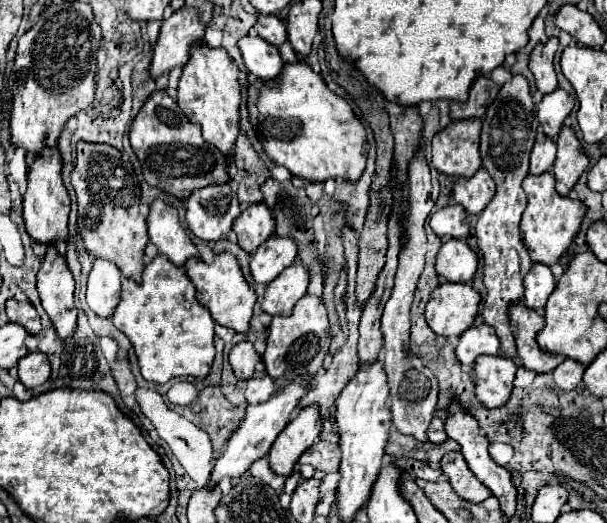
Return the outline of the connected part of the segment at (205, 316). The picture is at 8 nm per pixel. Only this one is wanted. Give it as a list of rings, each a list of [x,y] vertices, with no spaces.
[[[164,255],[144,267],[142,283],[124,277],[122,301],[112,315],[114,325],[130,339],[146,381],[168,383],[174,377],[204,379],[214,361],[214,321],[198,301],[196,291],[182,267],[172,265]]]

